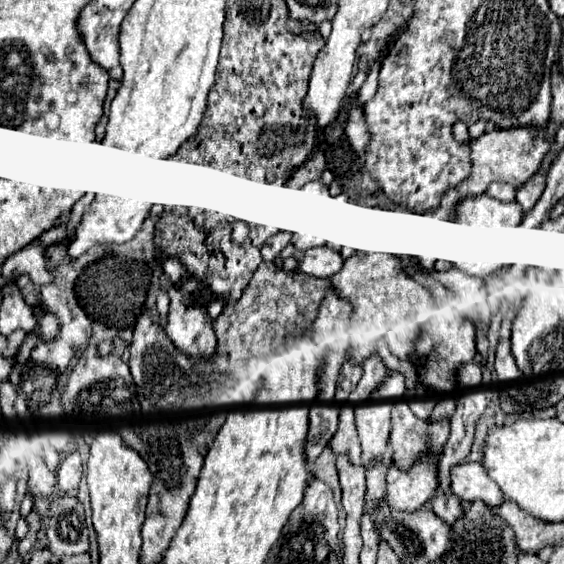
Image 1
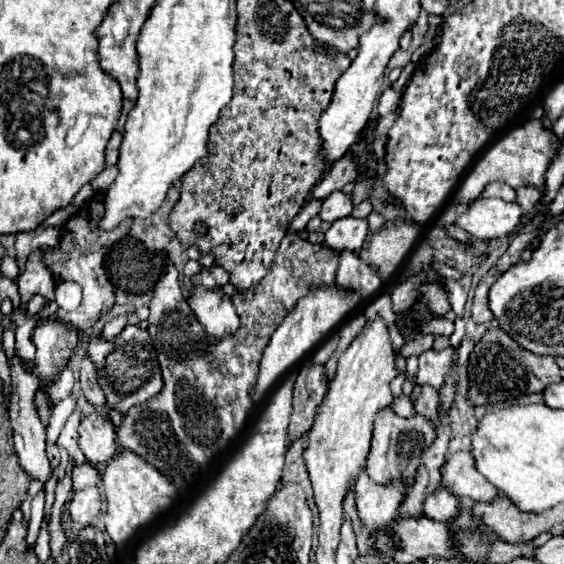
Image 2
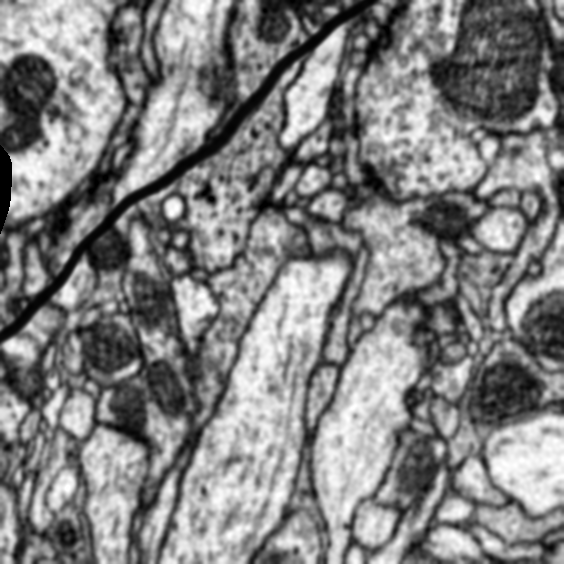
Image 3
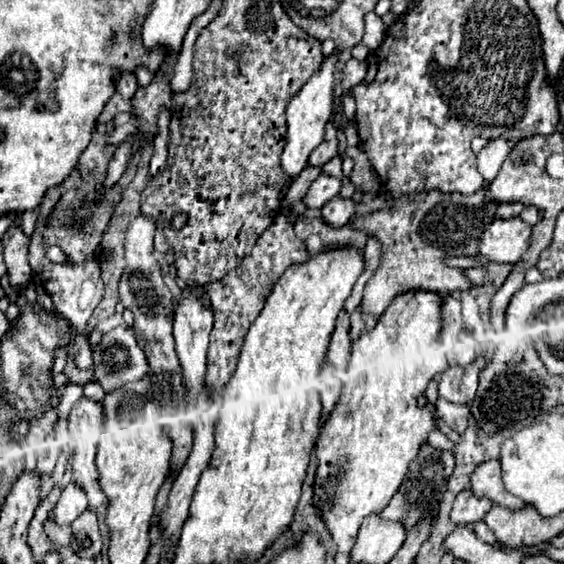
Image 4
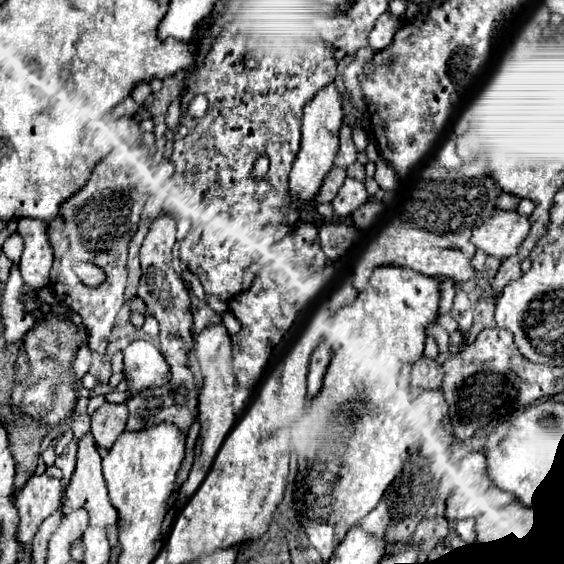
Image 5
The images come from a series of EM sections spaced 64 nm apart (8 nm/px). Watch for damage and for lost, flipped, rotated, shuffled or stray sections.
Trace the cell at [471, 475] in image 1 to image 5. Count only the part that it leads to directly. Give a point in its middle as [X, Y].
[470, 474]

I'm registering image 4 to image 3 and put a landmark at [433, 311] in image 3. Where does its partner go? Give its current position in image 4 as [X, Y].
[432, 318]

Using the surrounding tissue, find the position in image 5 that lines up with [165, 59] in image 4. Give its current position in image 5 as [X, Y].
[179, 61]

